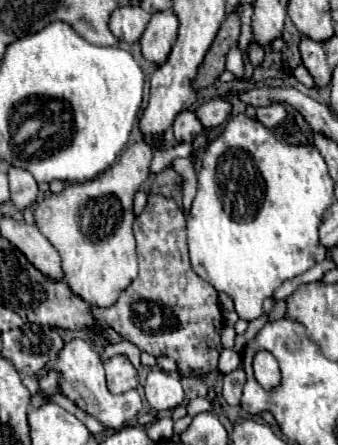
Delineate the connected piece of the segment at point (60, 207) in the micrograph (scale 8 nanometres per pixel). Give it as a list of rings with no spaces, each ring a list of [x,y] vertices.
[[[138,141],[96,179],[72,183],[64,187],[62,193],[44,197],[36,207],[36,225],[62,257],[64,281],[90,305],[110,307],[138,277],[136,243],[132,235],[132,199],[150,175],[152,153],[146,141]]]

